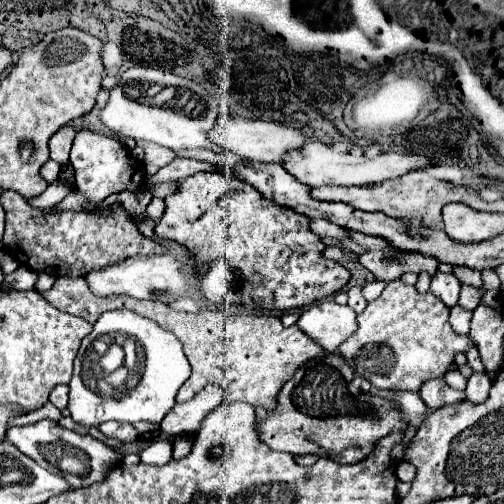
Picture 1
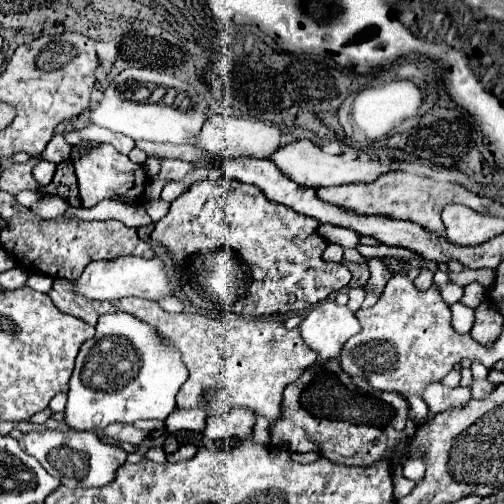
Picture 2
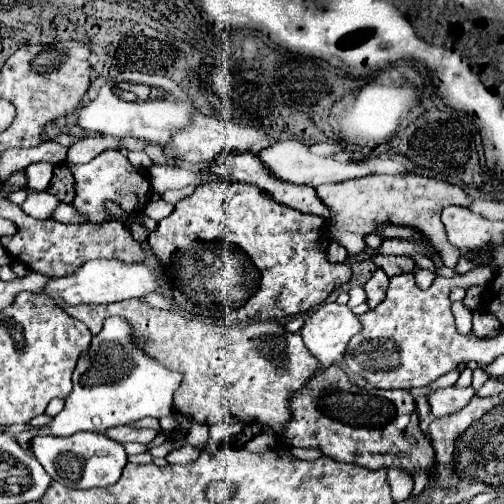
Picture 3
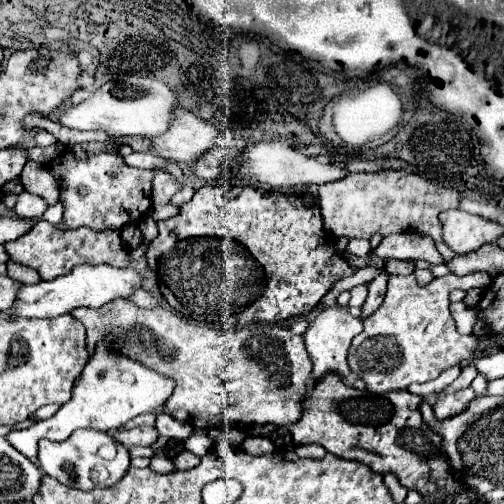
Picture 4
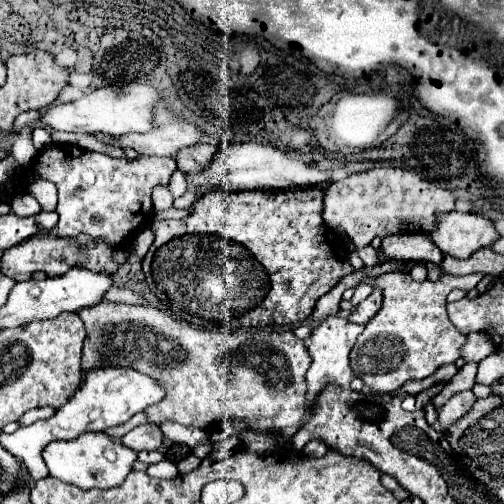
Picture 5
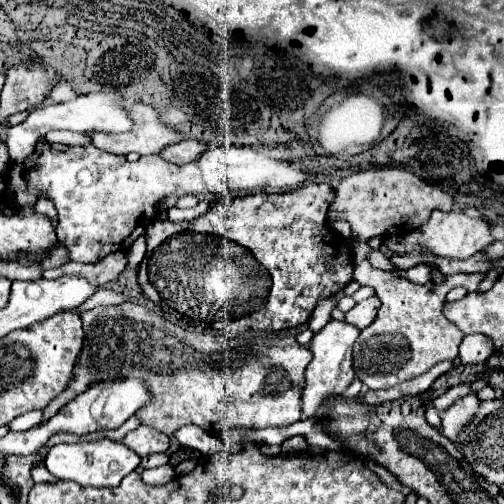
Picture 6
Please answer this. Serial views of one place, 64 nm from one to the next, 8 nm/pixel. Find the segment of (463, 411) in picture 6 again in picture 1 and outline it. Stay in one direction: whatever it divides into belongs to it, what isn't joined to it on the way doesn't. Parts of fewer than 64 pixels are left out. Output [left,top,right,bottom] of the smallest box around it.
[420,378,466,410]

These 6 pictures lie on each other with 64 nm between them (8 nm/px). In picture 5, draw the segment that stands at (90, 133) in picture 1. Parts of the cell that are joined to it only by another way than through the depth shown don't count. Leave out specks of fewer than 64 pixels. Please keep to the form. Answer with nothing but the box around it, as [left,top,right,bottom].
[24,146,176,246]

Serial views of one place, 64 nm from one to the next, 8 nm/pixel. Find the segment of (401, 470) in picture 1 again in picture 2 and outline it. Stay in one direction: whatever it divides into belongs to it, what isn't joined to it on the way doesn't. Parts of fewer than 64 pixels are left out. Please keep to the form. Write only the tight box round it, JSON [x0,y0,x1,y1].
[402,458,425,482]

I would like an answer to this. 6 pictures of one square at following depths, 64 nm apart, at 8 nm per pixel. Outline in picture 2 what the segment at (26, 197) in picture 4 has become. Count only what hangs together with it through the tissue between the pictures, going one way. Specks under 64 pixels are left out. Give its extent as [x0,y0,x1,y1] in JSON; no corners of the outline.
[32,196,70,218]

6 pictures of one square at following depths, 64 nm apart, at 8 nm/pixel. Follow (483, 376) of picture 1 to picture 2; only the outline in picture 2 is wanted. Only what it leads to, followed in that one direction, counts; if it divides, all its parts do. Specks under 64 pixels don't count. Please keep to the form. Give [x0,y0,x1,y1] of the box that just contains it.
[470,380,496,400]

